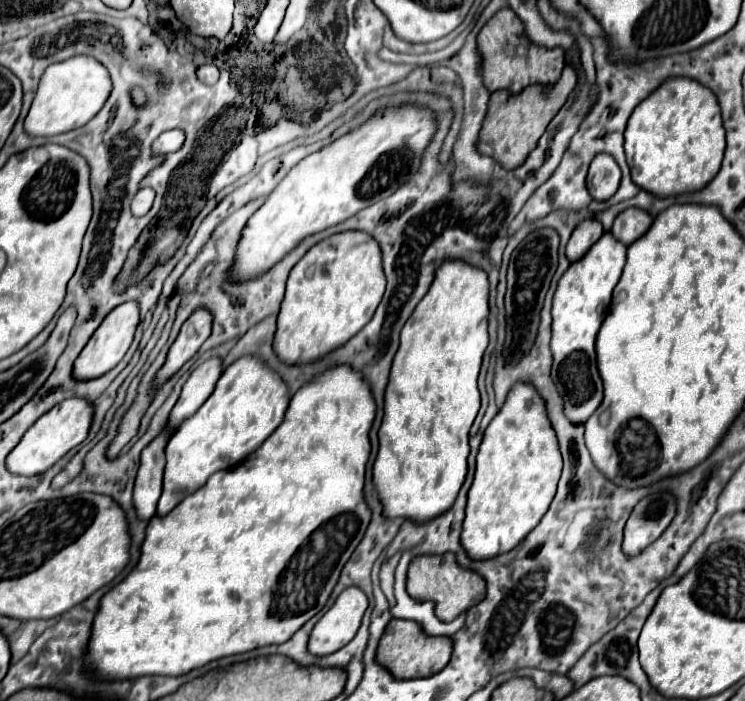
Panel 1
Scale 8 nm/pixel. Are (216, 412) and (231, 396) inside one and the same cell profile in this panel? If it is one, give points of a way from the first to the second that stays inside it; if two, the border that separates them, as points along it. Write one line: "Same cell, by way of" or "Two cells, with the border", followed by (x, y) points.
Same cell, by way of (222, 403)

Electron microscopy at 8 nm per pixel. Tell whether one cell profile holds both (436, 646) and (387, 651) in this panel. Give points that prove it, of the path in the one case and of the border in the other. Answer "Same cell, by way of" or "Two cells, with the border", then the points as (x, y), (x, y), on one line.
Same cell, by way of (416, 651), (396, 651)

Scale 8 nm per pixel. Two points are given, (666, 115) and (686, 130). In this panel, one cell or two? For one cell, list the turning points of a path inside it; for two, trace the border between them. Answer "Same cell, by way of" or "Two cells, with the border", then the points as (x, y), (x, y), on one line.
Same cell, by way of (677, 105)

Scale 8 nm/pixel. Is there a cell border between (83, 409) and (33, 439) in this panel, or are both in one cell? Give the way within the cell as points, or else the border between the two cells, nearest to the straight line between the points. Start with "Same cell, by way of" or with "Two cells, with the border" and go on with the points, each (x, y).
Same cell, by way of (35, 441)

